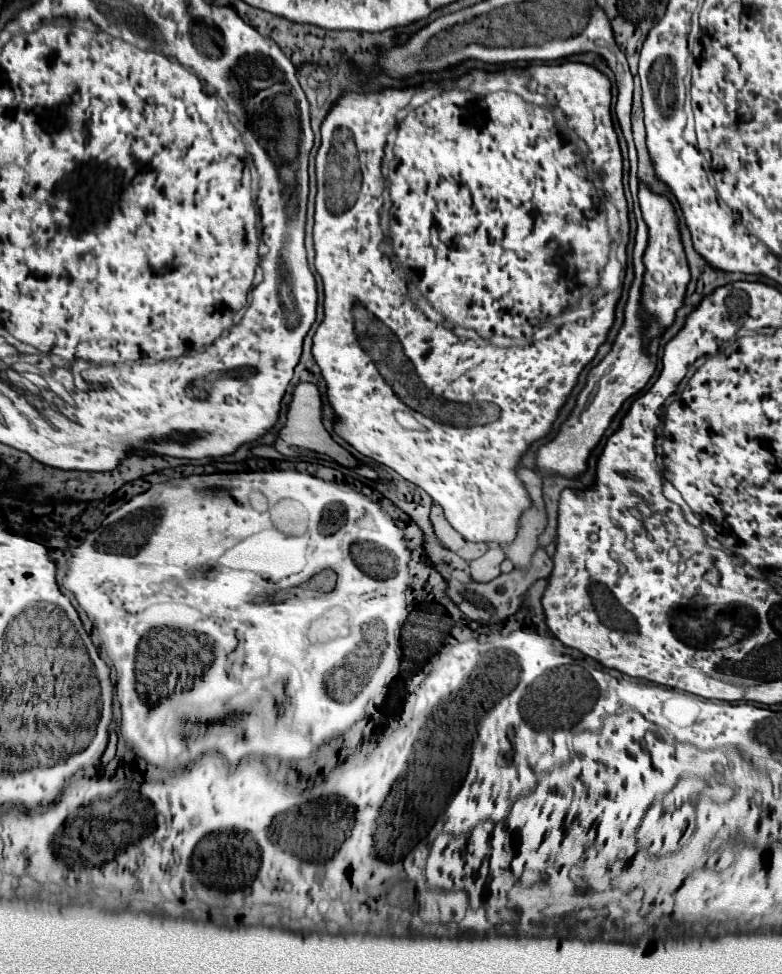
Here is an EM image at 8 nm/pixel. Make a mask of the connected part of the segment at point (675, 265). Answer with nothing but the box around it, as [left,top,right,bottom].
[639,181,689,339]

